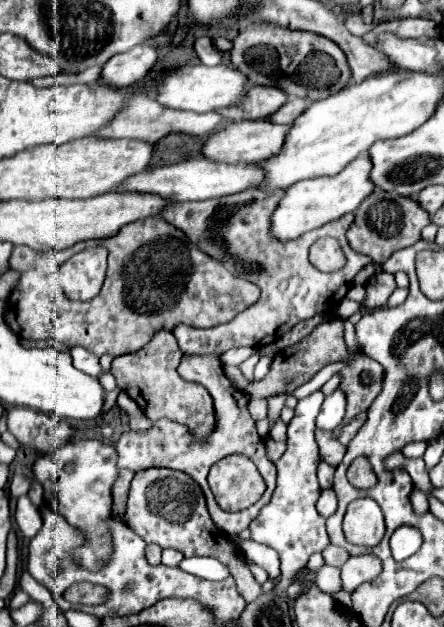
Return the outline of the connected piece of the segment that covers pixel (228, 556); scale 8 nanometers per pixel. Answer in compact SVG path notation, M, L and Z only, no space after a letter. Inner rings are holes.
M148 468L136 472L126 500L124 522L148 544L154 542L162 548L174 548L184 556L212 556L220 560L230 570L232 578L238 584L238 592L246 602L252 602L262 594L262 586L252 576L242 548L238 548L232 538L228 538L224 532L220 532L220 528L216 528L208 514L200 486L184 472L168 468Z

